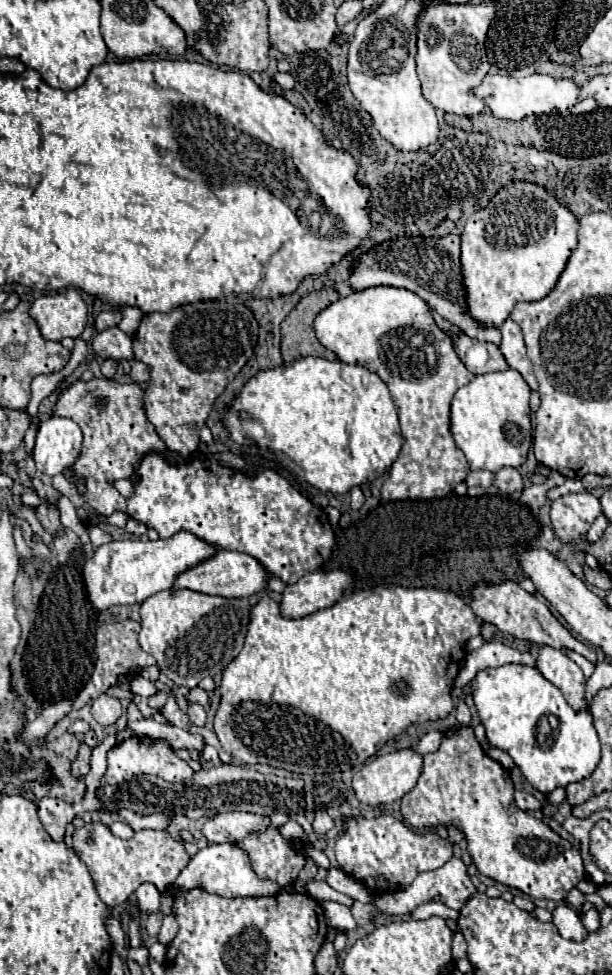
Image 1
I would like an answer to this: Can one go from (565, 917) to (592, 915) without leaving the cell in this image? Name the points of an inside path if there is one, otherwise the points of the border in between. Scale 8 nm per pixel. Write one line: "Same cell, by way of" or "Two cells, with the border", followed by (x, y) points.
Two cells, with the border (581, 914), (582, 924), (586, 927), (586, 930), (588, 930), (589, 933)

